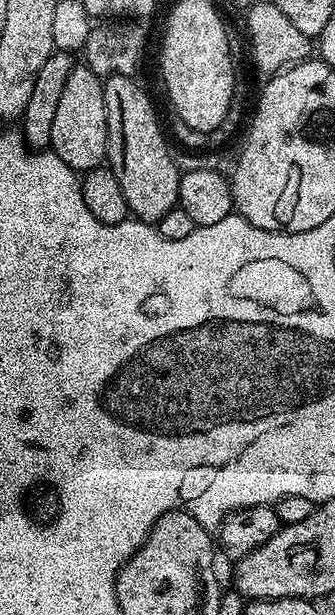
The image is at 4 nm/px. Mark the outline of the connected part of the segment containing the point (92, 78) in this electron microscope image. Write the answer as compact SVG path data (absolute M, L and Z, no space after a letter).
M74 66L67 77L63 94L59 97L59 106L55 106L55 123L51 125L49 148L78 174L100 168L106 163L109 135L105 86L102 77L95 75L90 68Z

